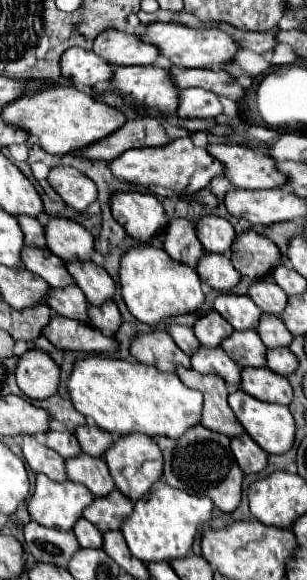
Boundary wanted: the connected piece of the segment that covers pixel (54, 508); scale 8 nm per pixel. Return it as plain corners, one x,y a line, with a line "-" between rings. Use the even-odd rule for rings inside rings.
38,474
36,490
28,502
28,512
32,520
42,526
70,532
92,500
94,496
84,488
84,484
54,482
48,476

